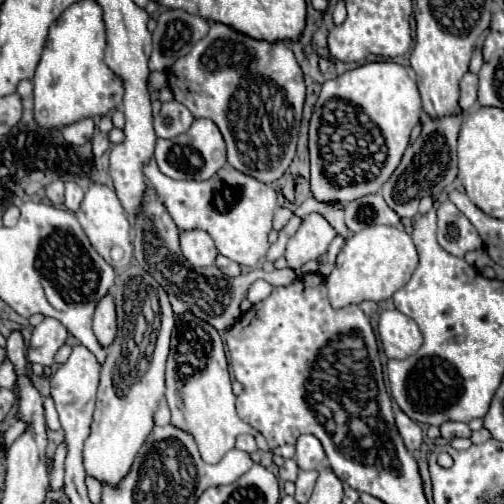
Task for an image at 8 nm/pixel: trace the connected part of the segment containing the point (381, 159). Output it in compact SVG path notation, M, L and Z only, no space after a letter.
M369 62L323 82L309 128L313 196L351 202L377 192L399 166L419 114L417 84L401 64Z

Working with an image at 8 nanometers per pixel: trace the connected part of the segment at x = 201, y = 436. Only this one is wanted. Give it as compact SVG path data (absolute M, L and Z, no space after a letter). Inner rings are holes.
M189 312L177 316L177 326L171 336L165 398L171 410L171 424L195 438L201 458L209 464L217 464L233 450L239 434L251 432L235 412L235 394L231 390L227 358L217 330L211 324L189 316Z

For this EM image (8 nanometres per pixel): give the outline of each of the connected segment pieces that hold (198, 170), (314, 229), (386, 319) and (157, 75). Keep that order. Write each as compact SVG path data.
M195 120L189 132L171 140L157 140L157 166L165 176L175 180L209 180L219 170L219 160L223 168L227 164L225 142L211 120Z
M321 214L305 216L297 234L287 242L287 266L291 270L299 270L305 262L319 260L327 252L333 238L335 230L325 218L321 218Z
M383 310L377 330L383 352L391 360L403 360L415 354L423 344L423 336L417 324L399 310Z
M151 72L149 78L147 78L147 84L149 84L149 90L161 90L163 86L167 86L167 76L165 72Z

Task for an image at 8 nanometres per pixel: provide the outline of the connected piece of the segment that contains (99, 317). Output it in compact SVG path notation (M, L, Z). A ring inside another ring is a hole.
M105 296L97 304L97 310L95 310L95 316L93 316L93 332L95 332L95 336L97 336L97 340L103 348L111 346L111 342L115 338L115 332L117 332L115 304L113 304L111 296Z

